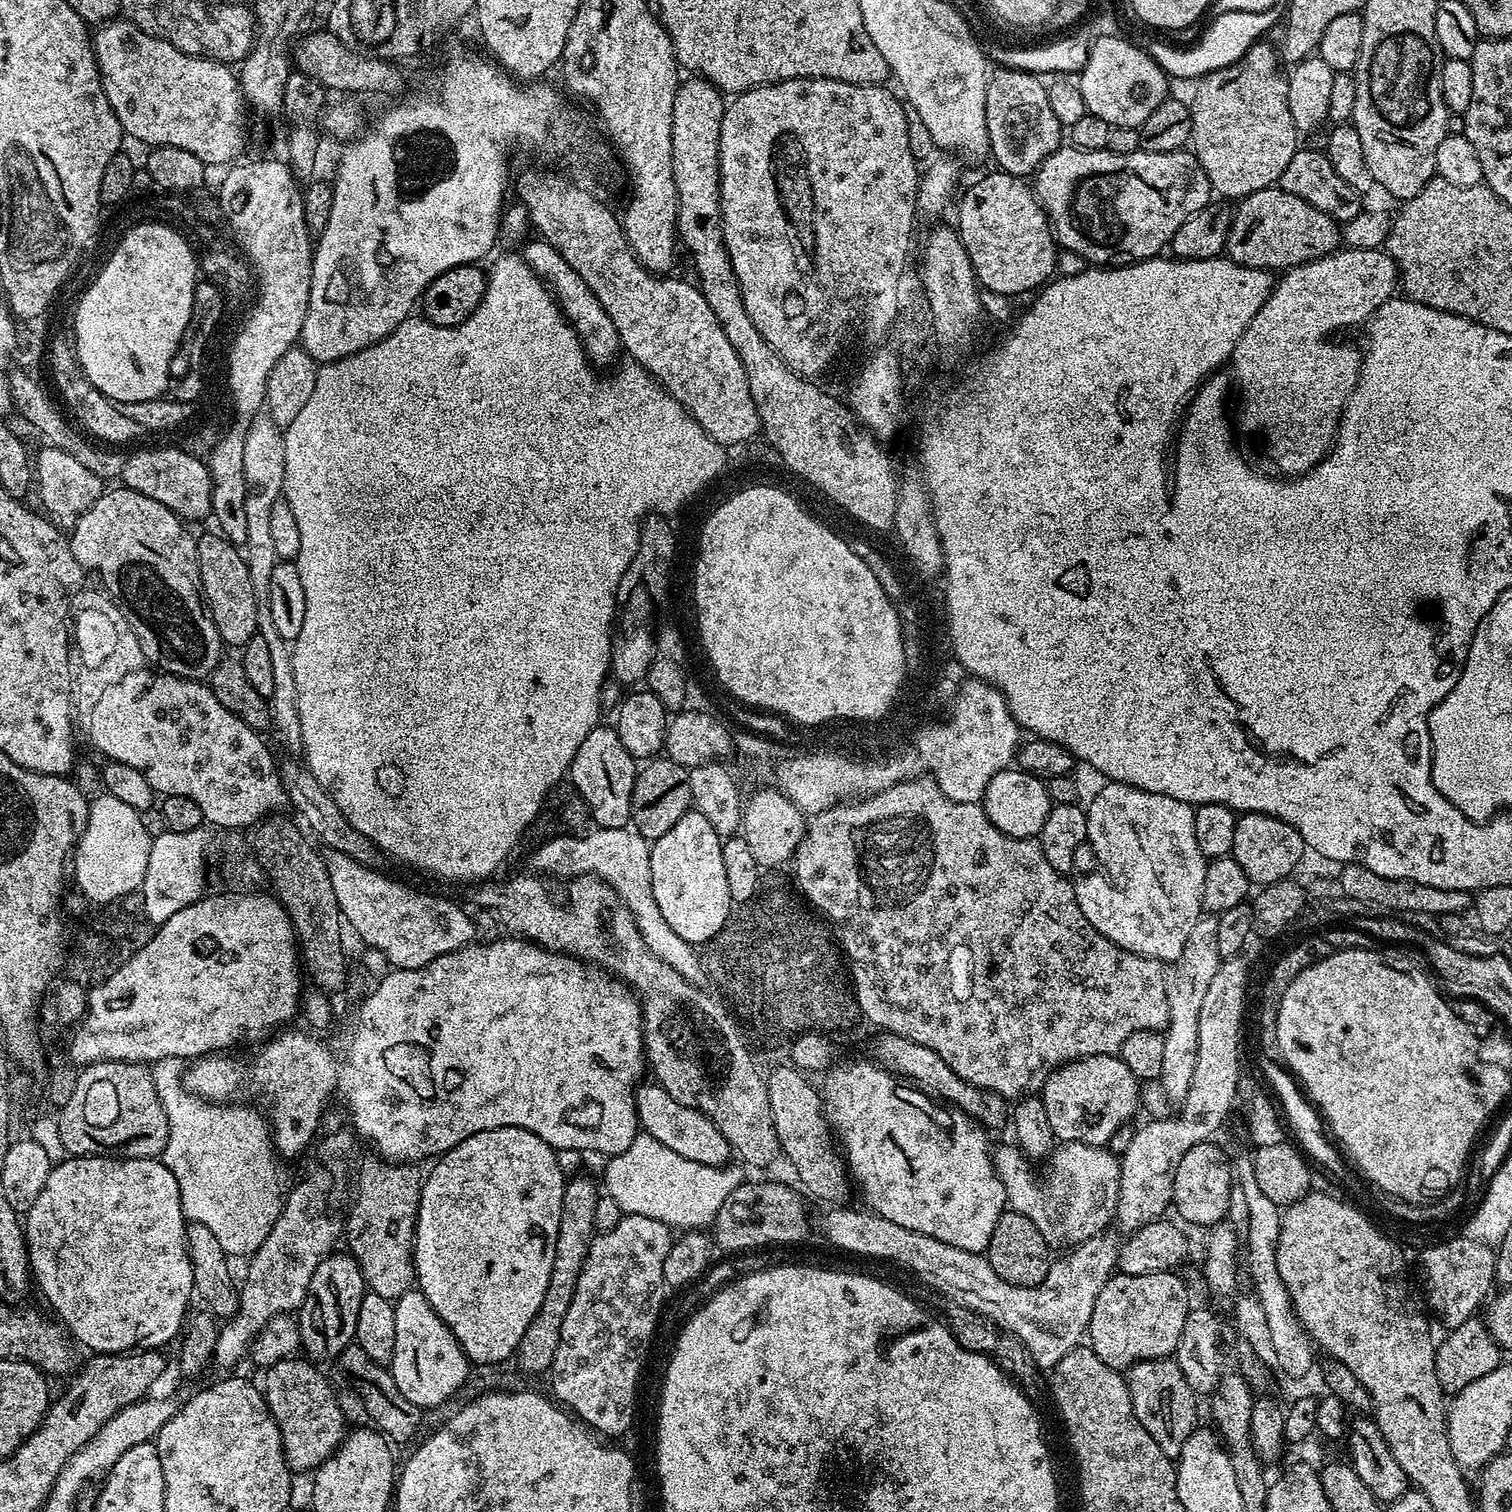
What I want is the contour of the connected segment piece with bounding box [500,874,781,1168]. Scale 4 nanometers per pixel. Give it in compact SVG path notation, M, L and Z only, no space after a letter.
M593 875L577 876L569 879L568 901L559 904L556 896L543 884L541 877L516 876L508 884L504 892L504 905L500 912L504 915L504 924L509 933L530 940L550 952L575 954L585 962L591 962L609 973L615 974L625 984L631 986L642 1001L644 1014L644 1054L647 1067L652 1067L655 1083L670 1094L682 1106L698 1109L726 1138L729 1149L736 1152L748 1164L756 1168L764 1168L775 1156L781 1155L778 1134L775 1133L774 1118L771 1116L770 1098L767 1083L761 1069L749 1063L749 1055L741 1048L740 1042L733 1032L727 1015L716 1004L701 996L697 987L691 986L678 970L674 970L665 960L658 957L642 942L638 926L630 914L630 910L620 901L620 896L604 880Z

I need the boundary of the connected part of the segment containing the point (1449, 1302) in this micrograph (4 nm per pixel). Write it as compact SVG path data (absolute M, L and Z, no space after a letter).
M1465 1236L1423 1250L1420 1256L1422 1286L1431 1310L1442 1322L1444 1329L1452 1331L1462 1322L1475 1317L1475 1311L1481 1309L1491 1284L1494 1284L1495 1270L1495 1251L1487 1243Z

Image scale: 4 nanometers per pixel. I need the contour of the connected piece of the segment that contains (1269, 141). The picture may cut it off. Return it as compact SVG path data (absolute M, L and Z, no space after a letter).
M1257 42L1230 66L1219 68L1199 77L1197 96L1192 98L1192 132L1190 148L1196 161L1206 170L1208 181L1218 195L1240 200L1260 189L1275 185L1298 150L1298 133L1294 118L1290 118L1288 78L1282 71L1282 61L1275 47Z

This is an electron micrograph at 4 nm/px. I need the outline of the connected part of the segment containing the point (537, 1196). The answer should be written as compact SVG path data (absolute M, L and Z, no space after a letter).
M502 1126L482 1130L454 1146L449 1152L443 1153L435 1161L429 1176L423 1177L420 1185L420 1205L416 1211L416 1227L412 1241L412 1262L416 1266L415 1283L418 1291L424 1295L426 1302L430 1302L432 1309L442 1318L442 1322L452 1331L454 1338L468 1355L469 1361L476 1364L500 1364L503 1360L511 1361L516 1354L516 1347L522 1342L522 1334L538 1314L538 1306L542 1306L542 1298L546 1298L546 1290L550 1282L550 1274L556 1257L556 1243L558 1242L558 1222L562 1214L564 1201L564 1185L566 1175L560 1169L557 1149L551 1148L538 1134L525 1128Z

